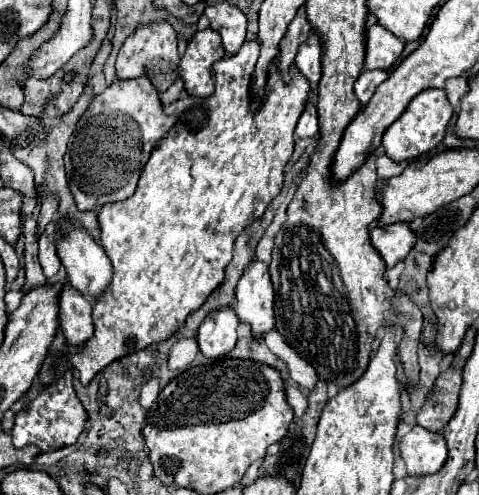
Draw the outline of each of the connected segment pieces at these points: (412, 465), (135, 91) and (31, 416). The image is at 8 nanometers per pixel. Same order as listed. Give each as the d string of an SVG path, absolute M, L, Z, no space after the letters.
M414 426L398 442L400 456L410 476L434 474L446 462L446 442L440 432L428 432L422 426Z
M142 74L134 80L118 80L112 86L108 86L102 94L94 96L88 110L78 118L78 124L68 140L68 150L64 154L68 186L78 210L100 210L100 206L108 202L126 200L128 196L132 196L142 168L146 166L154 146L158 144L162 134L174 126L174 122L176 120L172 116L164 114L158 90L152 86L148 74Z
M64 372L62 378L58 378L54 384L38 392L36 398L32 398L28 404L24 404L20 412L16 412L12 442L16 448L36 444L42 452L52 452L62 446L76 444L82 430L84 430L84 408L72 388L72 374Z

